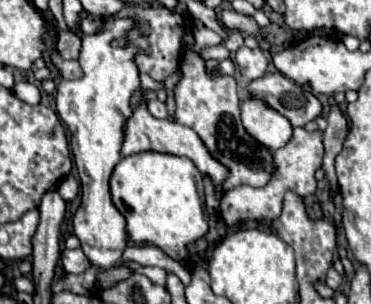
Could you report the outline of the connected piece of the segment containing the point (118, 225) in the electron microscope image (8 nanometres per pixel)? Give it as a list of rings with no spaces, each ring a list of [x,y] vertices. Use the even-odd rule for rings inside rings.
[[[106,18],[100,34],[82,38],[78,60],[84,76],[80,80],[62,80],[56,88],[56,110],[70,132],[70,148],[82,182],[82,202],[74,214],[74,234],[78,236],[88,260],[106,270],[98,276],[102,286],[112,286],[130,276],[130,270],[120,266],[122,250],[126,248],[126,218],[118,214],[110,198],[110,174],[122,158],[122,126],[126,126],[126,118],[132,114],[130,96],[138,90],[140,80],[134,64],[136,46],[128,44],[112,48],[110,42],[124,36],[134,26],[136,24],[128,18]]]

